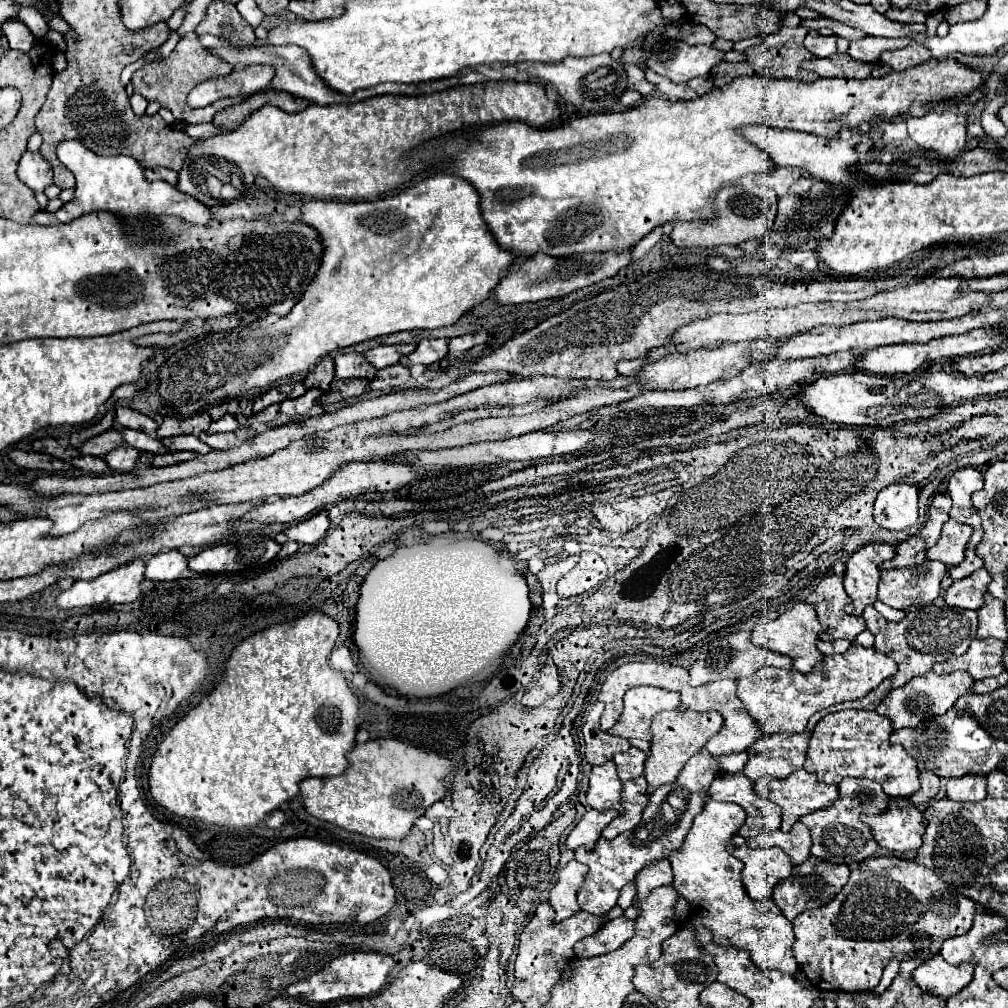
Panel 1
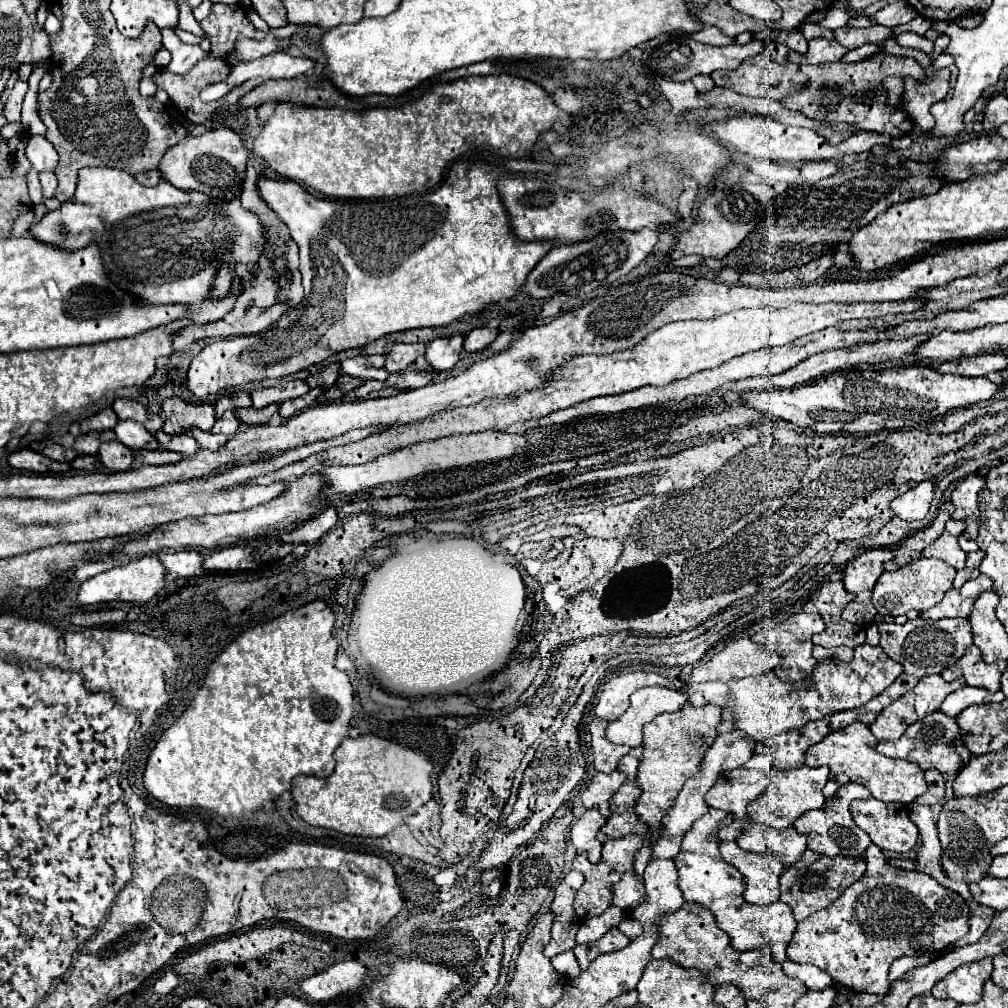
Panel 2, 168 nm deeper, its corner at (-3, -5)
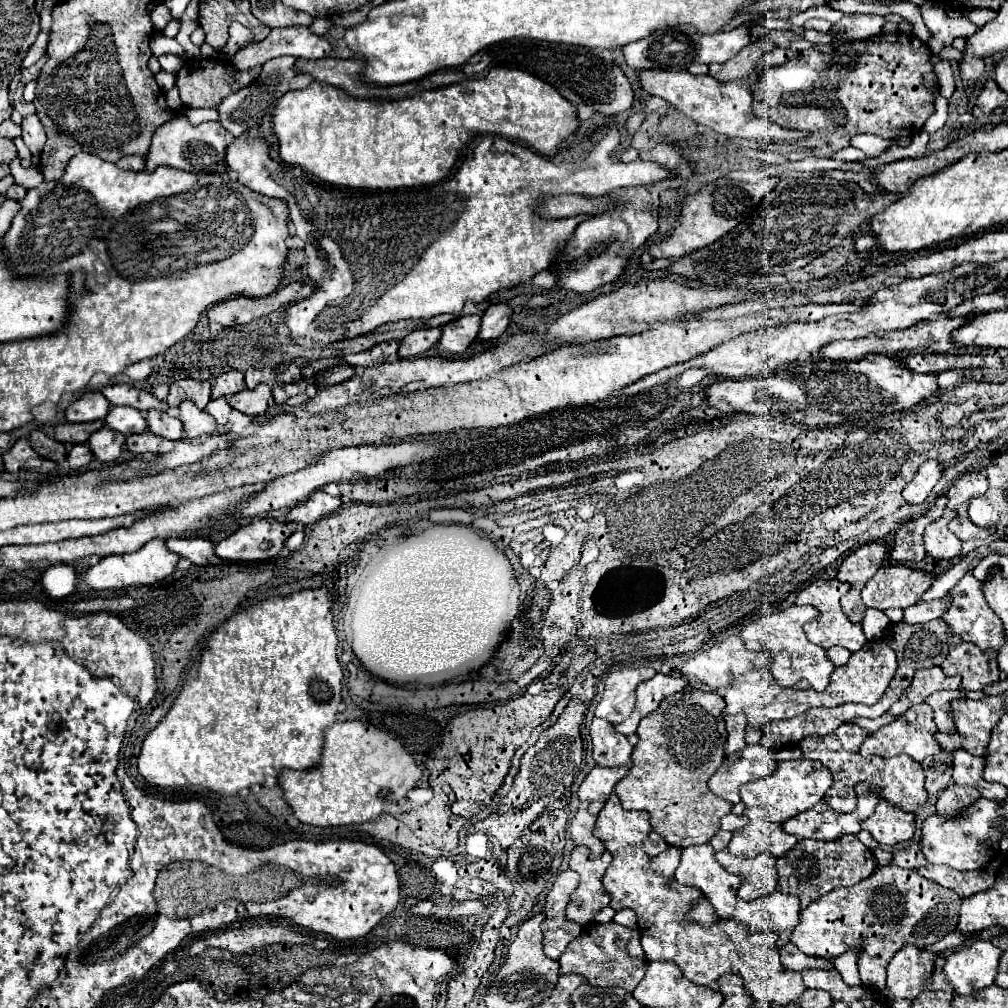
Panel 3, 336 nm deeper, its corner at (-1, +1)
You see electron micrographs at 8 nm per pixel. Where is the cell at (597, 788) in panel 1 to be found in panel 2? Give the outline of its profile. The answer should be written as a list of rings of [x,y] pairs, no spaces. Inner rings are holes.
[[[614,770],[610,774],[604,772],[596,772],[590,786],[582,792],[582,804],[590,810],[590,808],[598,808],[602,816],[610,816],[610,798],[618,792],[618,788],[624,784],[626,774]]]

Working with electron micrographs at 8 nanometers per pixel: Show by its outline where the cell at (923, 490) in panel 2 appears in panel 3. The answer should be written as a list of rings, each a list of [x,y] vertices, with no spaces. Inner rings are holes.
[[[926,460],[918,468],[914,480],[904,488],[904,492],[902,492],[904,500],[910,502],[910,504],[922,504],[928,498],[928,494],[932,492],[932,488],[936,486],[936,482],[940,478],[942,478],[940,462],[938,460]]]

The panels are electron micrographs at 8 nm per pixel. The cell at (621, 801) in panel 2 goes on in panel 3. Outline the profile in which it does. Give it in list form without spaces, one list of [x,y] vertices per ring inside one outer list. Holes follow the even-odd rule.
[[[612,794],[596,818],[594,836],[606,844],[612,854],[612,864],[608,866],[602,882],[612,894],[610,906],[614,910],[630,908],[638,916],[640,944],[648,960],[670,960],[676,962],[682,974],[694,984],[710,986],[724,974],[740,974],[744,988],[754,1000],[768,1000],[776,1004],[790,1004],[802,996],[806,990],[802,976],[784,970],[778,956],[778,934],[772,930],[750,934],[748,926],[736,920],[722,920],[714,926],[692,924],[686,920],[688,908],[696,904],[702,896],[698,888],[682,886],[674,878],[664,878],[650,868],[652,856],[644,850],[644,840],[650,834],[648,812],[626,812],[620,806],[616,794]]]

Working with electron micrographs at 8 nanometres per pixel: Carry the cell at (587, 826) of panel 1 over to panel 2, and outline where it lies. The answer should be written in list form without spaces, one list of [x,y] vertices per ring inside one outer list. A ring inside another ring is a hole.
[[[586,810],[586,814],[572,826],[570,838],[576,852],[586,852],[590,862],[598,862],[602,858],[602,844],[596,834],[606,824],[606,818],[598,810]]]

